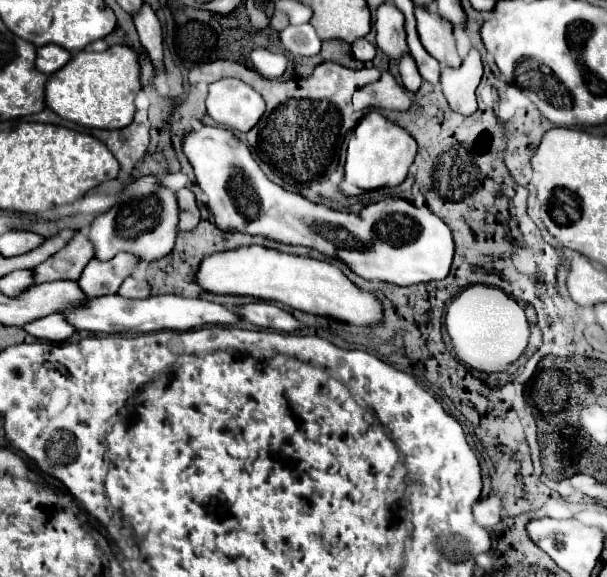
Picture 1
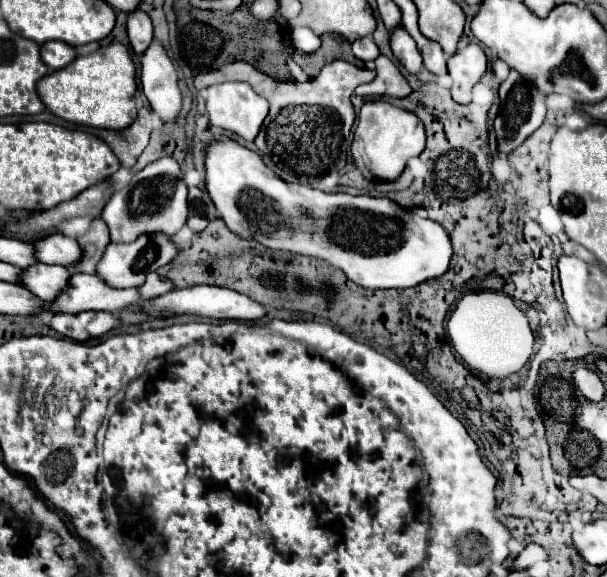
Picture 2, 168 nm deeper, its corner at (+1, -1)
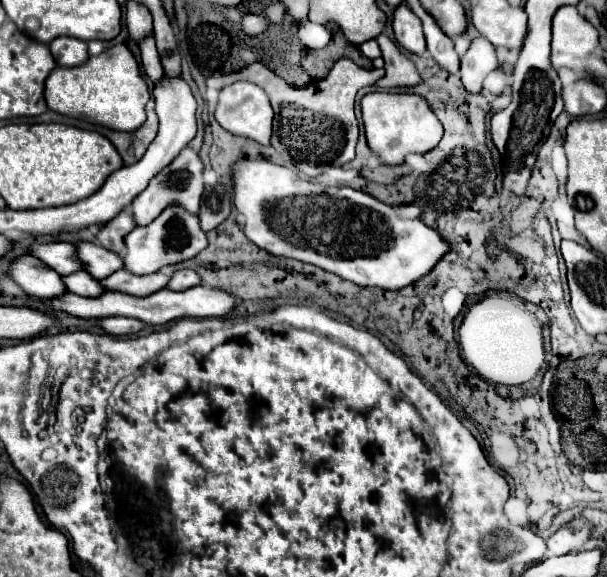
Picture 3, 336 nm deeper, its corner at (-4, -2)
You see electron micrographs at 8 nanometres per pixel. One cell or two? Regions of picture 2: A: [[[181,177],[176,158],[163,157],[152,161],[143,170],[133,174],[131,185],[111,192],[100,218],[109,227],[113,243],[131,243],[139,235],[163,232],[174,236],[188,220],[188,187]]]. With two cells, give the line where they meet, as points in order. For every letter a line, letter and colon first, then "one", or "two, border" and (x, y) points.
A: one

